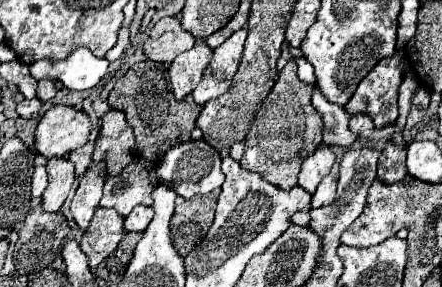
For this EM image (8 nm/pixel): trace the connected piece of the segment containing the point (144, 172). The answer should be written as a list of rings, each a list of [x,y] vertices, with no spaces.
[[[135,159],[119,175],[109,175],[105,181],[101,207],[113,207],[119,215],[129,215],[135,205],[151,205],[151,193],[159,185],[155,165]]]

